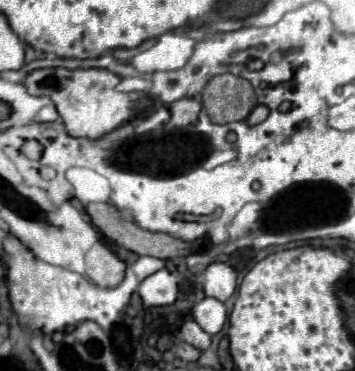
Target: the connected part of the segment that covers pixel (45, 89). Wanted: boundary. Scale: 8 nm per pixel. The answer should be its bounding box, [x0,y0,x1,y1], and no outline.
[25,69,151,139]

